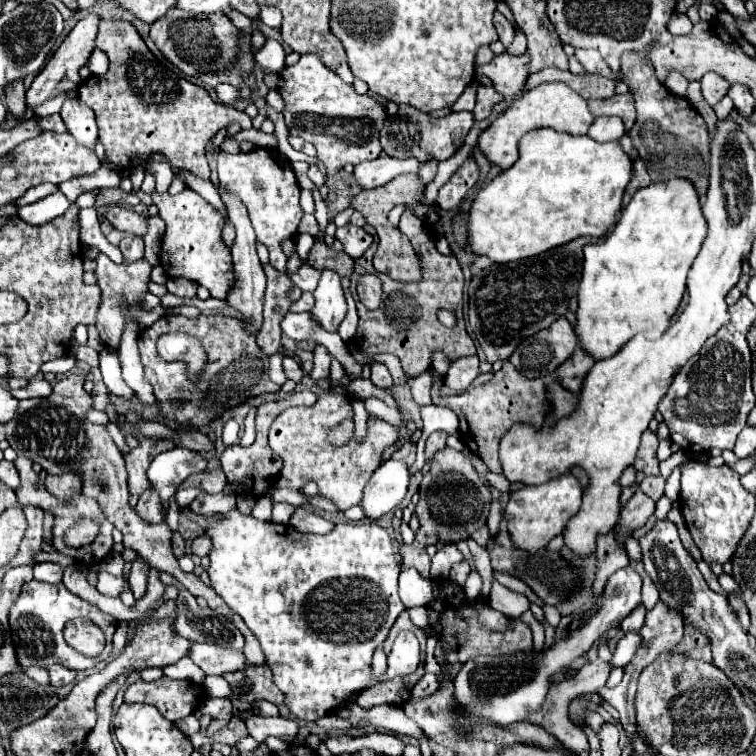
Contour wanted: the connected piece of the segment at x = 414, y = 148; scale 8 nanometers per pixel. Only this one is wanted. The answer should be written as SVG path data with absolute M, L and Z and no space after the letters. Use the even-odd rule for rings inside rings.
M399 105L399 113L393 119L391 135L381 135L383 153L389 157L417 157L419 161L449 159L465 141L469 129L473 127L473 115L469 111L449 113L445 117L431 117L413 109L411 105Z

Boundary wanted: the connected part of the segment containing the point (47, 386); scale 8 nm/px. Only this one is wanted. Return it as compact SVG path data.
M37 377L37 379L31 379L27 387L15 389L11 393L13 393L13 397L17 397L21 401L21 399L31 399L31 397L49 397L51 391L53 391L51 383L45 381L45 379L41 379L41 377Z

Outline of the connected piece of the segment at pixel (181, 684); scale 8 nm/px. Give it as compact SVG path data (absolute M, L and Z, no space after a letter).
M161 677L157 681L147 683L143 679L137 679L135 683L131 683L127 687L125 703L147 703L147 705L153 705L153 707L159 709L159 713L165 719L177 721L177 719L183 719L183 717L191 715L203 695L205 695L205 691L201 687L197 687L195 683L191 683L191 681L175 681L175 679L169 679L169 677Z

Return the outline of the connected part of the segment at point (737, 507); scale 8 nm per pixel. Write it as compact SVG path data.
M685 461L681 469L681 499L679 507L685 517L687 529L695 545L701 549L701 555L707 563L727 563L741 541L745 529L755 511L755 497L745 491L739 483L739 475L727 465L709 467L697 461Z

